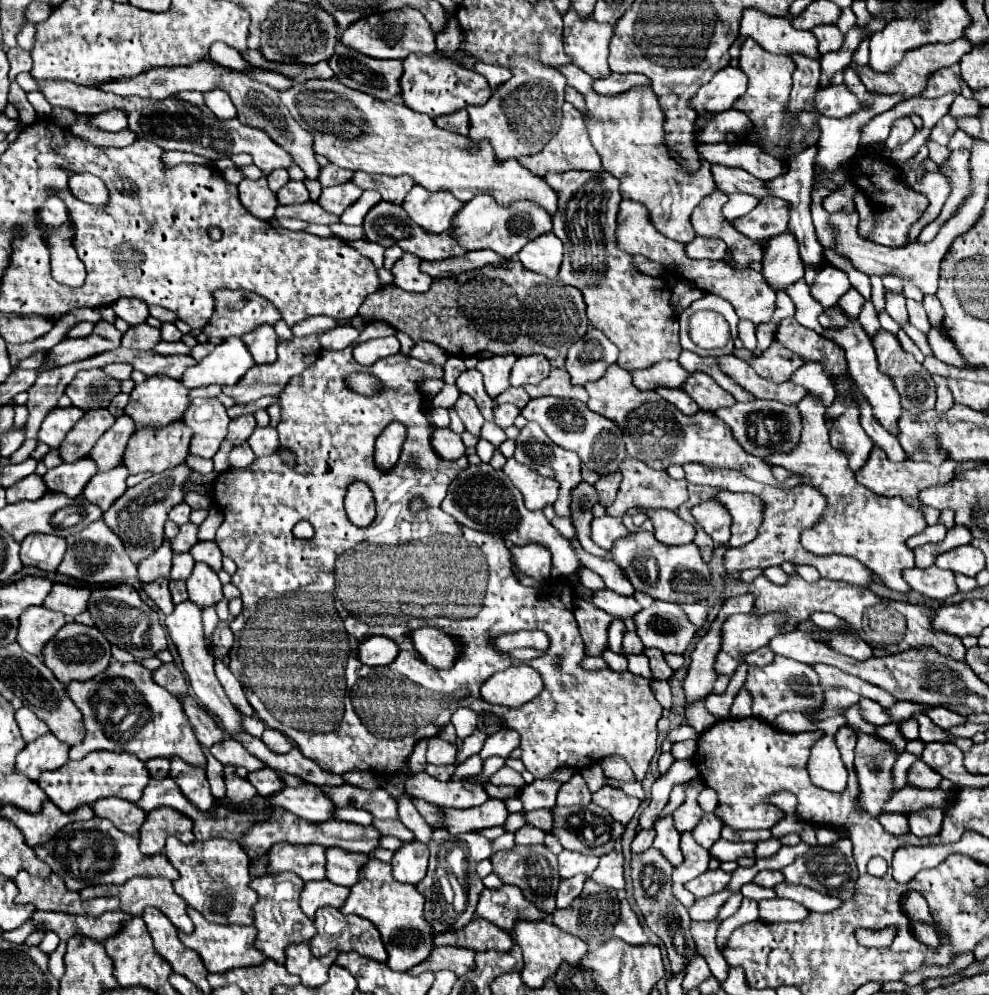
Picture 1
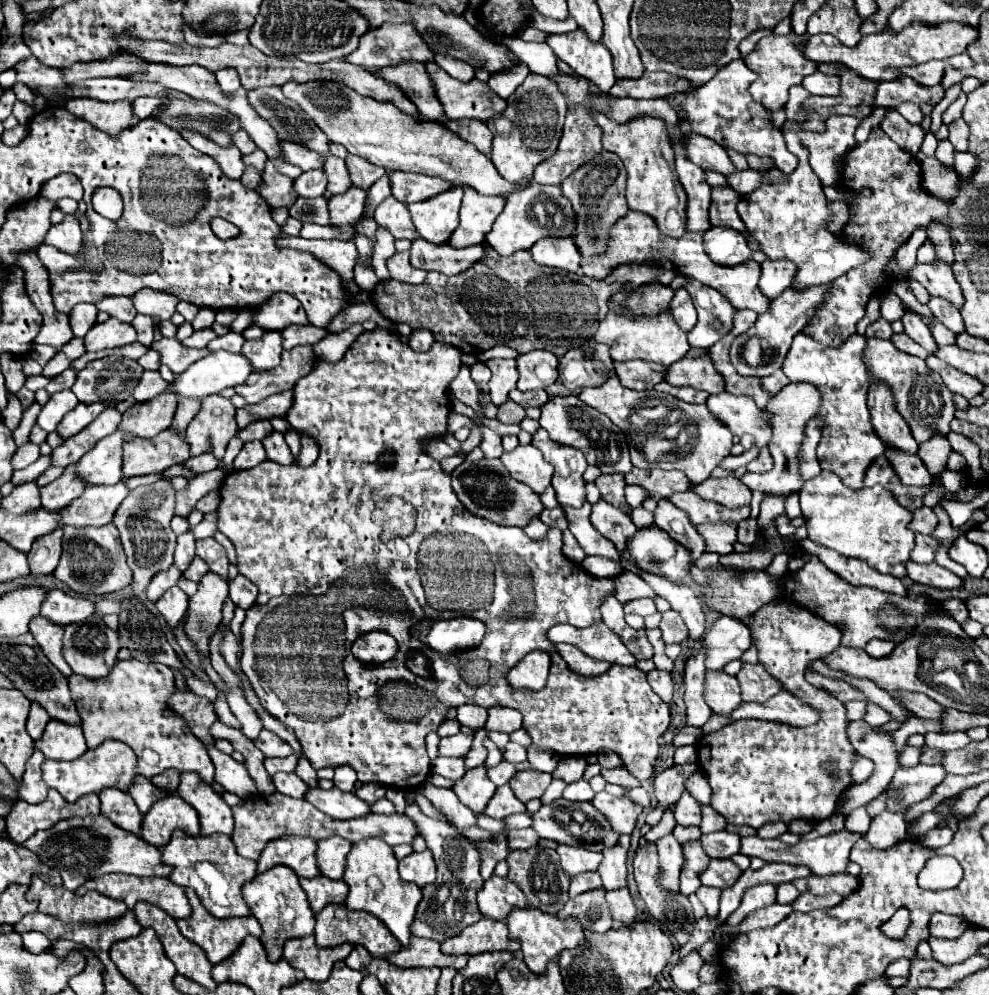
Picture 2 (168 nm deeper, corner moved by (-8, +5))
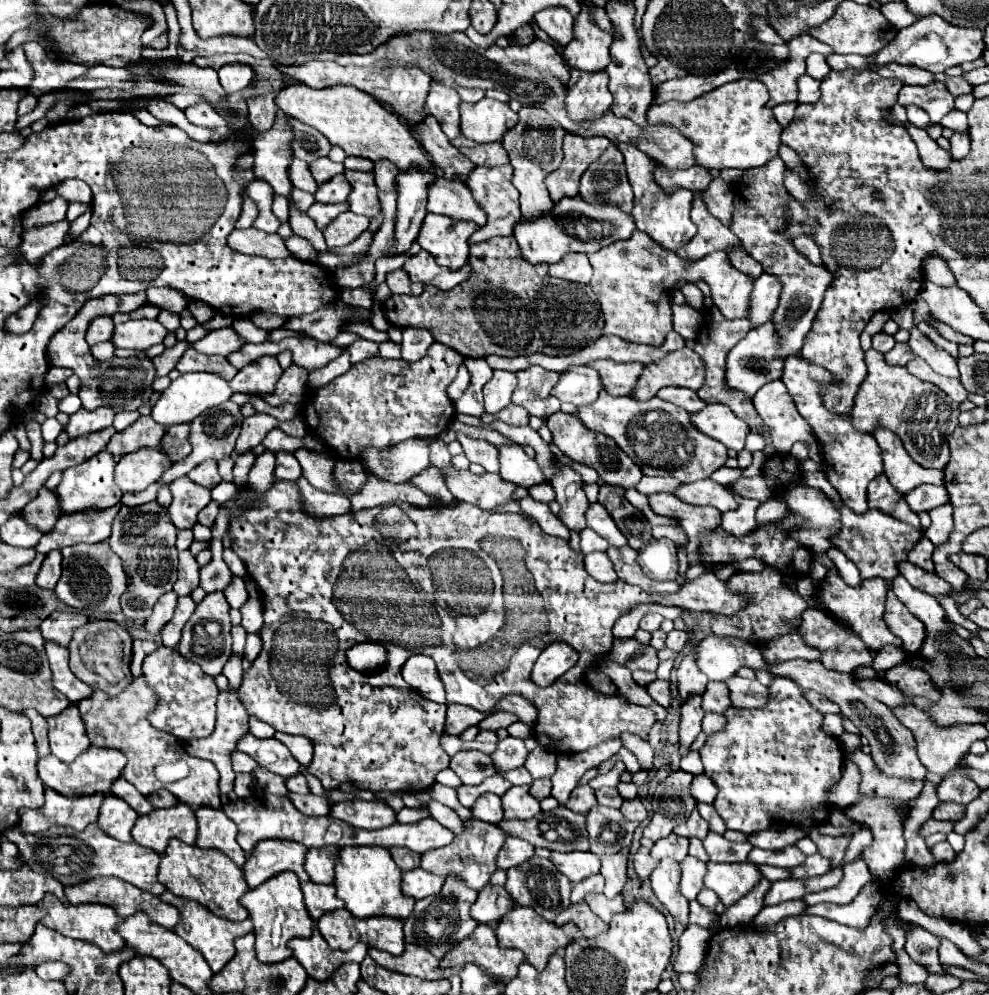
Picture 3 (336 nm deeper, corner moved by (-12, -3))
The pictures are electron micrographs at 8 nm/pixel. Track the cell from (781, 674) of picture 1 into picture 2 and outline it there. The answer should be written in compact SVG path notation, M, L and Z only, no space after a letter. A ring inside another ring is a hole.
M743 664L735 678L739 680L741 698L745 702L765 702L782 690L781 684L760 664Z

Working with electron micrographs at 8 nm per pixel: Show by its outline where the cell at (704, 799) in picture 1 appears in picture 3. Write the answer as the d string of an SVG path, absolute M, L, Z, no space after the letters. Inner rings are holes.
M699 774L693 778L691 782L691 796L697 802L705 802L705 804L713 804L715 796L717 796L717 788L713 784L713 780L705 774Z

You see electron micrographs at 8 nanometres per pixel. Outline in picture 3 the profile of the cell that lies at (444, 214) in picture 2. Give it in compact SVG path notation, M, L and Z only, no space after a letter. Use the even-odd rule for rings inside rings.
M427 214L417 242L435 258L439 266L457 270L469 258L467 240L477 228L479 226L475 222L455 220L441 214Z

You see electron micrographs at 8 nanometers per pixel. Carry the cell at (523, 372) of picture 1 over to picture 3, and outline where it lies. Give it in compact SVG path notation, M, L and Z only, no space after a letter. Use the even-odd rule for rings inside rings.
M531 366L527 370L517 372L519 384L513 392L513 402L523 404L527 400L537 400L537 398L547 398L551 394L551 388L557 384L559 374L549 372L541 366Z

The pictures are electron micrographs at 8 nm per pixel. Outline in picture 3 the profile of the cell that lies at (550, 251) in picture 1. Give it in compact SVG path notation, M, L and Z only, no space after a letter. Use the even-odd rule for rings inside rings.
M567 254L567 256L563 256L563 260L559 260L555 264L549 264L549 276L589 284L589 280L591 280L591 264L589 264L587 256Z

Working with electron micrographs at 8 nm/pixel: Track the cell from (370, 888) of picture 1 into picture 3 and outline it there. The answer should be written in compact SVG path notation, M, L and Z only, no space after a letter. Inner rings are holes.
M349 846L339 850L339 862L335 866L335 888L337 896L345 902L345 908L355 918L371 918L371 916L387 916L397 920L407 920L411 908L415 908L415 900L403 896L401 892L401 870L391 860L387 848L379 846Z

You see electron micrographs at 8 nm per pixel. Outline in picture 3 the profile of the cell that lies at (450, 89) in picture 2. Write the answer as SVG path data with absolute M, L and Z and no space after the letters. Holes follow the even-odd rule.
M483 98L475 110L461 112L461 134L475 142L499 142L503 134L519 122L509 104Z

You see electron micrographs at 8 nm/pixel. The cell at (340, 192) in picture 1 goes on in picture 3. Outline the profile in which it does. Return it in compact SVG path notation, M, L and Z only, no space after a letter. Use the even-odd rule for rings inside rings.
M343 212L323 230L323 236L329 248L339 248L339 246L347 246L349 242L353 242L363 230L367 230L367 226L369 226L367 216Z

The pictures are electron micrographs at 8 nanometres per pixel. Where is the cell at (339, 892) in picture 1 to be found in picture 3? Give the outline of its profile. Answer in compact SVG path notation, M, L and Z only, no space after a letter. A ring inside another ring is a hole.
M307 882L301 884L303 896L305 896L305 906L307 912L311 914L311 918L317 922L325 912L343 908L343 900L339 900L335 896L335 888L333 886L325 886L325 884L315 884L315 882Z

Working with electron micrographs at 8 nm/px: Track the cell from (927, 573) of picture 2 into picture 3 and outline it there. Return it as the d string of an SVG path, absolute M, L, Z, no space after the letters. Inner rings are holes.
M901 562L901 564L899 564L899 574L903 574L905 580L907 580L913 588L923 590L923 592L927 592L927 594L933 594L933 596L937 596L937 598L943 598L943 596L947 596L947 594L951 592L951 586L949 586L943 578L939 578L937 574L925 572L925 570L913 566L911 562Z

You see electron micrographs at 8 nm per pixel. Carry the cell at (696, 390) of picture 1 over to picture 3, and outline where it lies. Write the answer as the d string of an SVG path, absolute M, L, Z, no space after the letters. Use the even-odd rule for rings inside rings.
M681 348L645 368L645 372L639 378L635 398L649 400L663 386L681 386L697 392L703 386L703 380L705 380L705 364L701 356L691 348Z

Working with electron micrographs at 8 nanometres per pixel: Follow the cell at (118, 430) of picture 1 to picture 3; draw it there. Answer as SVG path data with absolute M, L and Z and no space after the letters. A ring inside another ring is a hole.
M103 450L97 456L93 456L91 460L83 462L79 466L67 468L63 472L61 484L57 486L57 494L61 498L61 514L73 514L73 512L85 510L85 508L109 508L109 506L115 506L123 496L123 492L119 490L119 486L113 480L115 464L117 464L115 456L111 456L107 450Z

